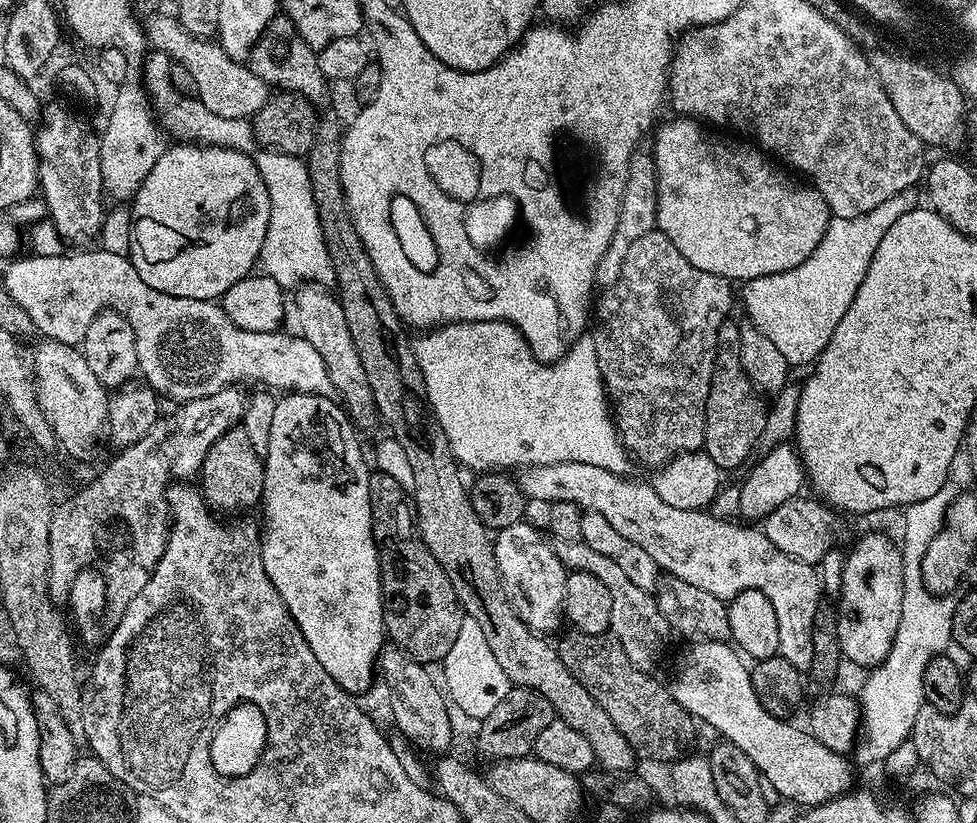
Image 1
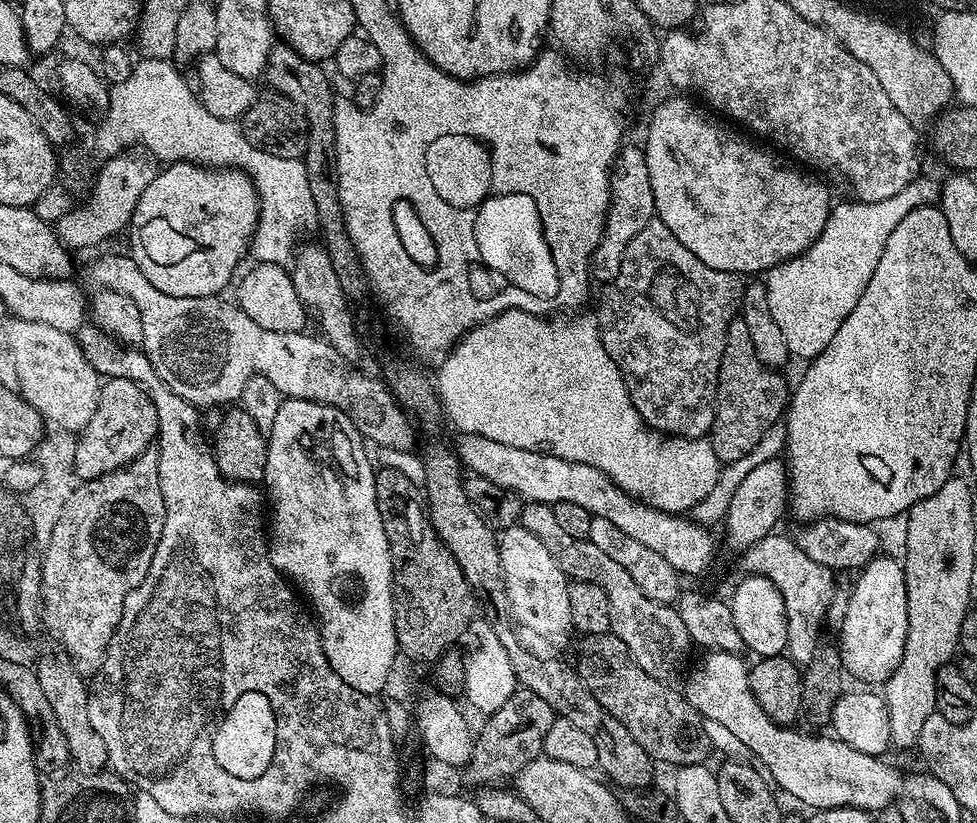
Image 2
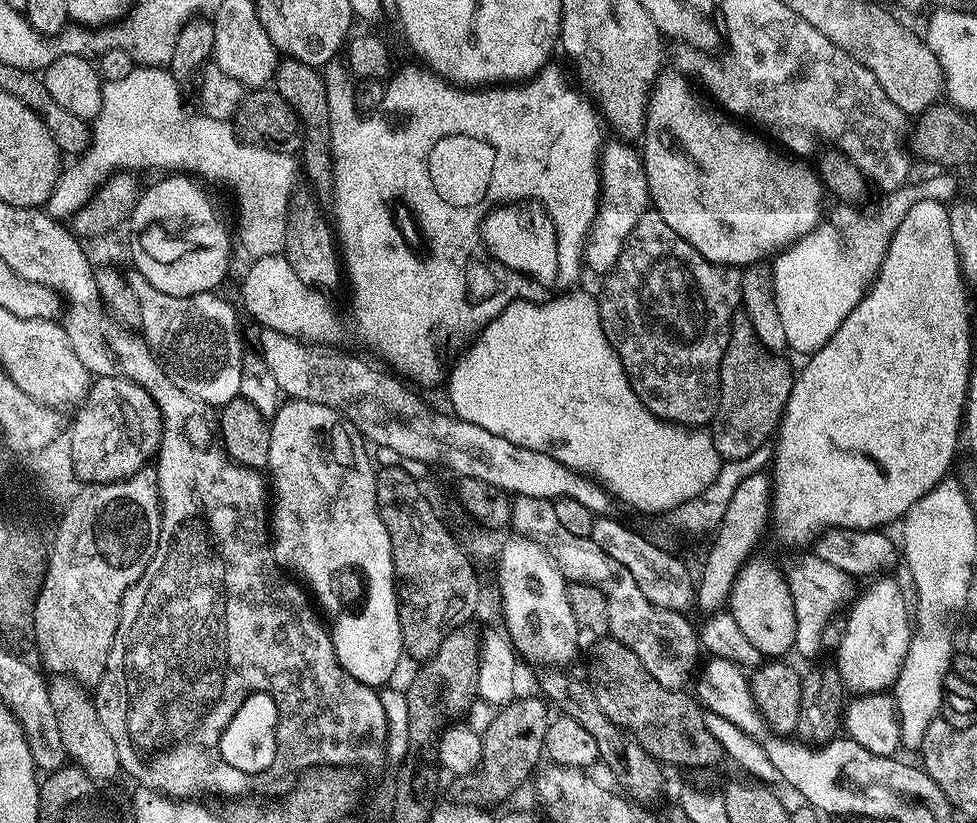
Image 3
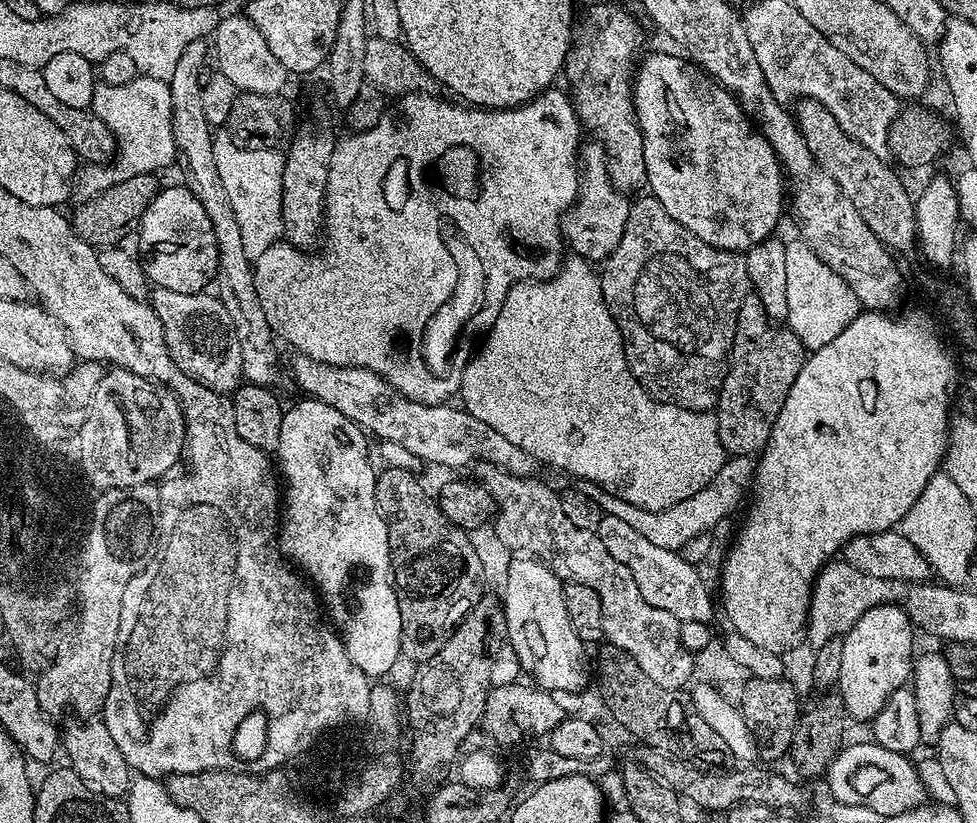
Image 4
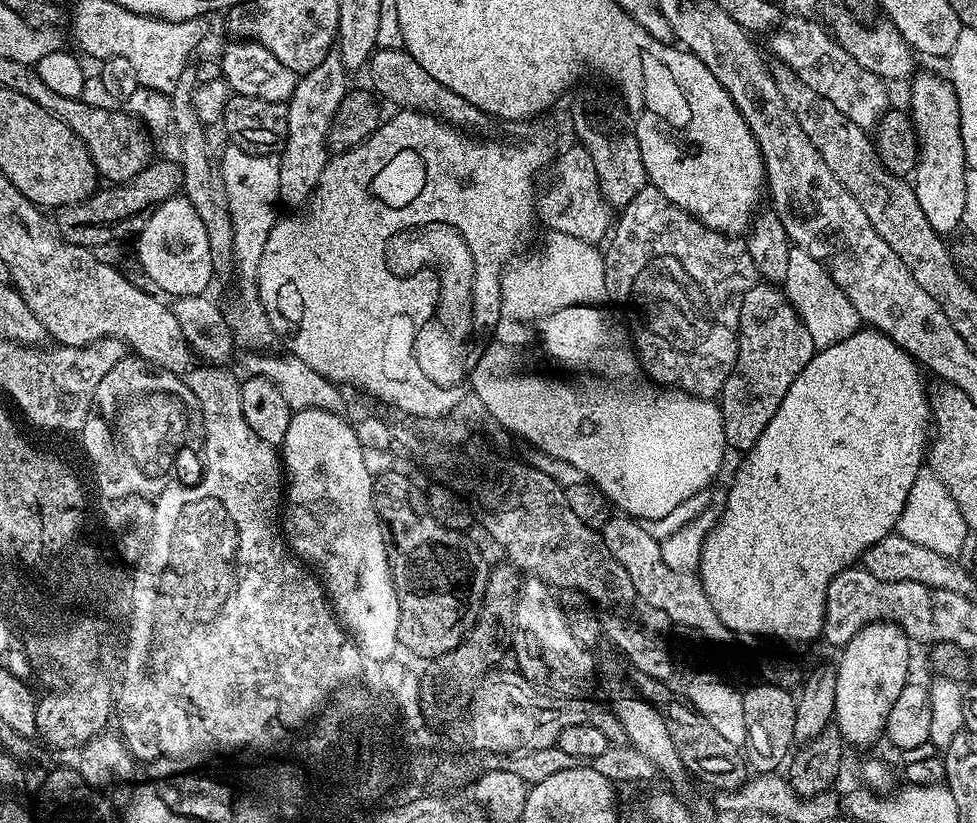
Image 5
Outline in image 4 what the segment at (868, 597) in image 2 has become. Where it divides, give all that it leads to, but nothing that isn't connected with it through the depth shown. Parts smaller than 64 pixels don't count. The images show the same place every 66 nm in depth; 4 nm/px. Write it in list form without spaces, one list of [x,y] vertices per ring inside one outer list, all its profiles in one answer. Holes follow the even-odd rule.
[[[899,603],[874,606],[867,610],[848,633],[843,635],[842,670],[838,691],[845,713],[856,720],[870,722],[900,688],[905,687],[914,670],[912,660],[914,625]]]

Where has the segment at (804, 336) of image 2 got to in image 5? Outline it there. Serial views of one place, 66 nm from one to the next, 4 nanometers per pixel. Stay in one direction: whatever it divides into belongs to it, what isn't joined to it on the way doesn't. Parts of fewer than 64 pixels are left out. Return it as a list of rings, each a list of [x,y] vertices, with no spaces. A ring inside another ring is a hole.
[[[793,246],[790,250],[790,266],[786,266],[782,291],[796,307],[796,313],[810,332],[817,350],[834,346],[850,338],[850,334],[861,331],[862,321],[854,306],[850,306],[850,298],[846,298],[846,294],[833,282],[821,264],[798,246]]]

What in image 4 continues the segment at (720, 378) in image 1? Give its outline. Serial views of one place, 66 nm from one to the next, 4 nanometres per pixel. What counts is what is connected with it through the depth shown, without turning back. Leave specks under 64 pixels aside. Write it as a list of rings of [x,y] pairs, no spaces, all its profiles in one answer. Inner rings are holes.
[[[748,295],[738,310],[736,333],[732,339],[732,351],[726,361],[724,381],[720,387],[720,403],[714,409],[718,438],[729,457],[755,457],[763,452],[765,446],[768,445],[774,422],[790,394],[790,386],[794,386],[794,378],[798,378],[805,359],[804,343],[793,334],[791,328],[777,326],[769,320],[755,295]]]

